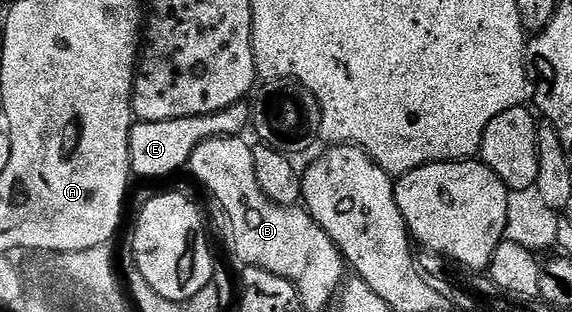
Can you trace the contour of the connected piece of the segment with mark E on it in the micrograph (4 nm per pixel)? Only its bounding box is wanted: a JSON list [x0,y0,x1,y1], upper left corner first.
[130,103,252,180]

